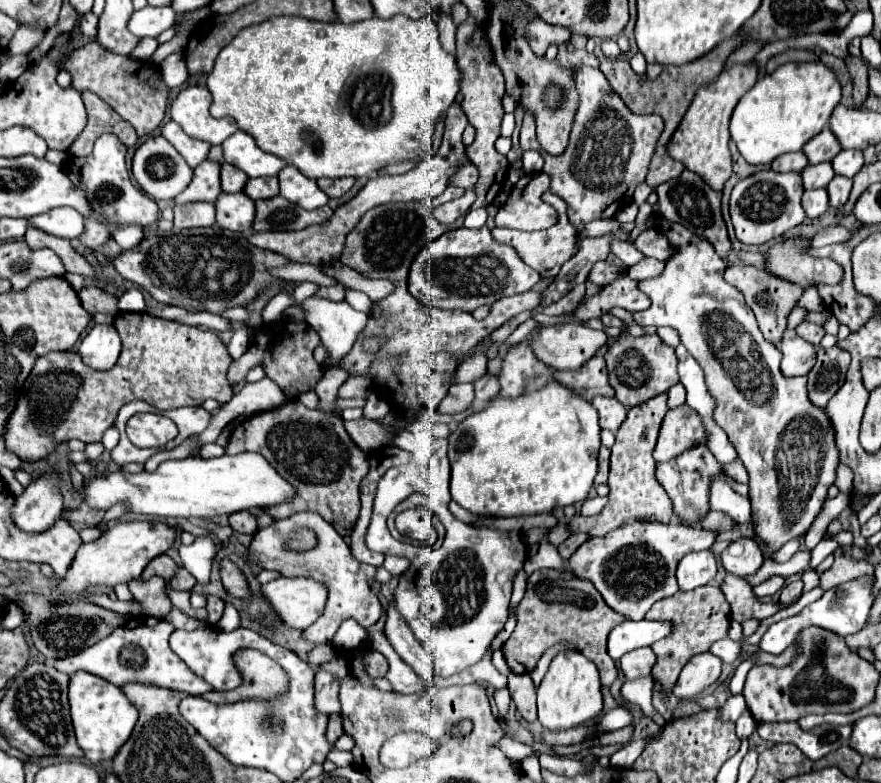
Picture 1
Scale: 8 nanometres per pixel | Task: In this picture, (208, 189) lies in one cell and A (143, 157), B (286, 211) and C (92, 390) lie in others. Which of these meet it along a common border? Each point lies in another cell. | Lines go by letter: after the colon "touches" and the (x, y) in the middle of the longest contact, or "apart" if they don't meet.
A: touches (187, 184)
B: apart
C: apart

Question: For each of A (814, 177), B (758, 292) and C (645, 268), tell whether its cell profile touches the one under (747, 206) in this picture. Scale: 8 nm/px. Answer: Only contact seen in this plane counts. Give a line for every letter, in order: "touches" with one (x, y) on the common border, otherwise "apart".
A: touches (802, 181)
B: apart
C: apart

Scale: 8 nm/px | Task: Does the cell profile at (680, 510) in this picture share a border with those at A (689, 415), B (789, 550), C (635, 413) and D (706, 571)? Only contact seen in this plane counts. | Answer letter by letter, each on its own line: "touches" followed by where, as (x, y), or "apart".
A: touches (680, 453)
B: apart
C: touches (664, 490)
D: apart

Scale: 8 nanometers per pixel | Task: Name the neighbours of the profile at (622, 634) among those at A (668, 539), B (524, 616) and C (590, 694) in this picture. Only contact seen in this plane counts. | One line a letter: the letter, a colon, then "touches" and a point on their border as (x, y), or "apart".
A: touches (635, 620)
B: touches (607, 640)
C: apart

